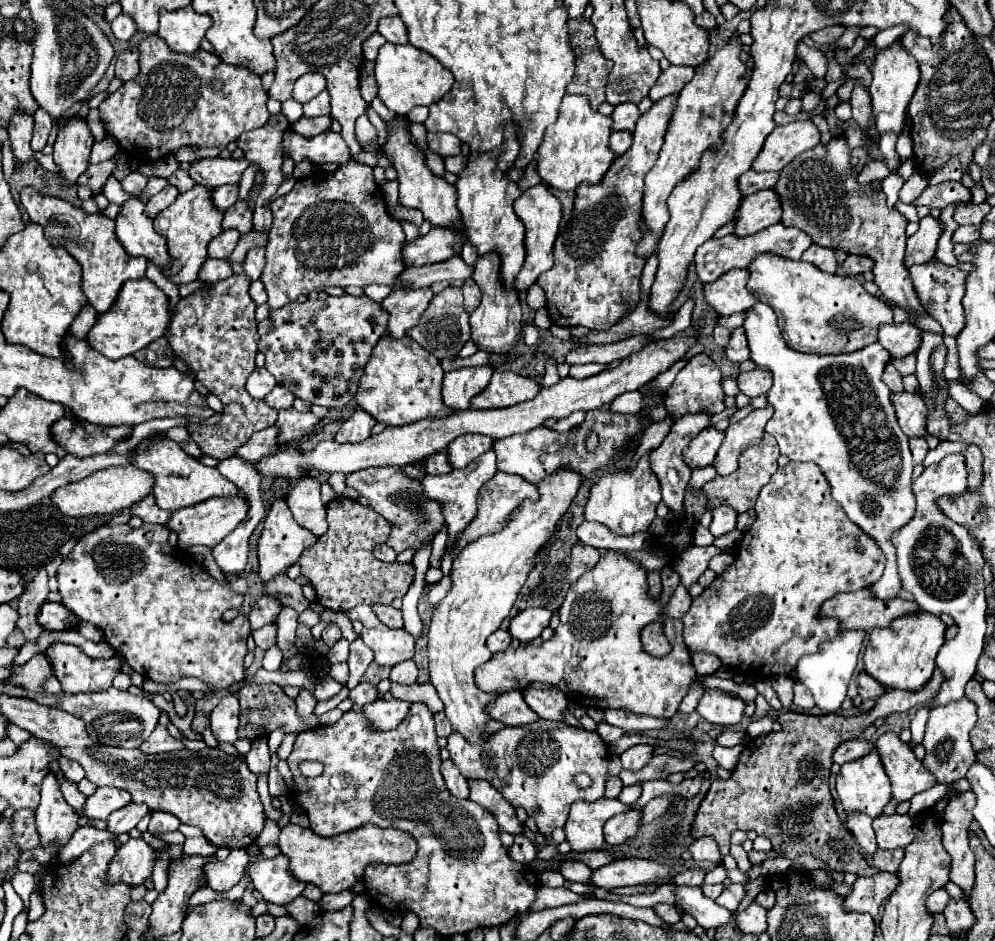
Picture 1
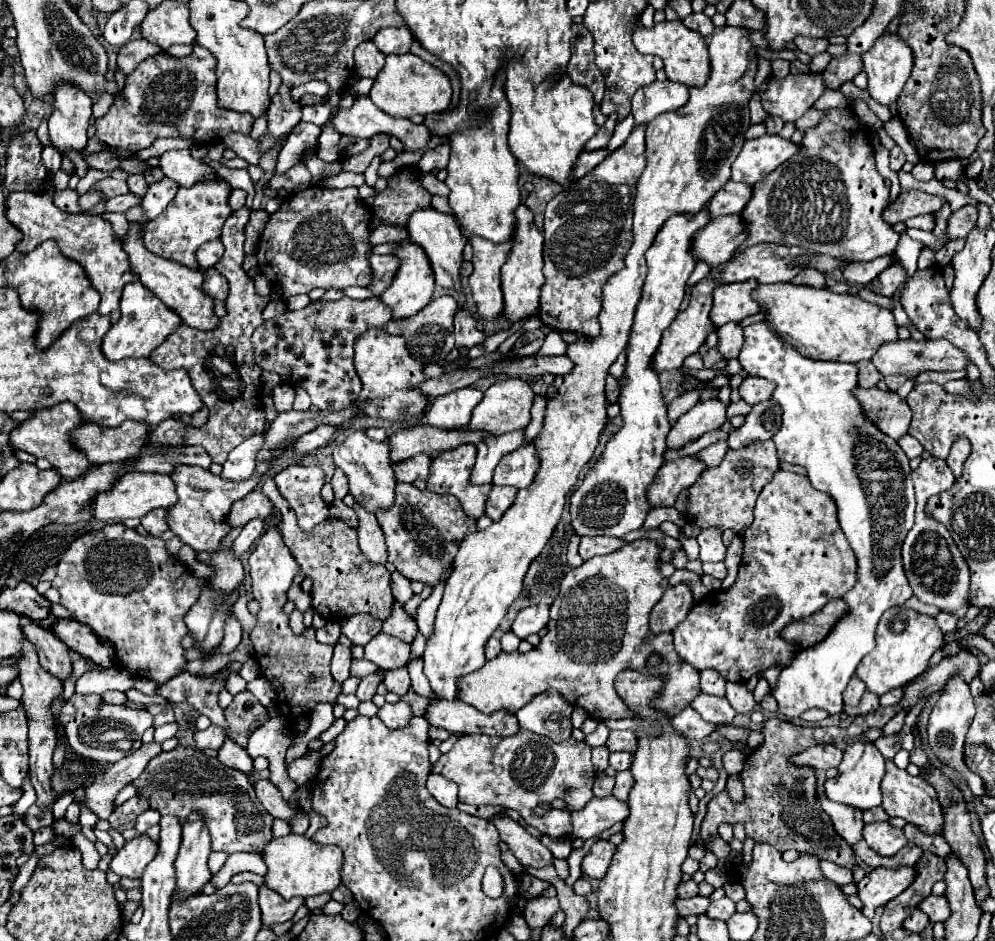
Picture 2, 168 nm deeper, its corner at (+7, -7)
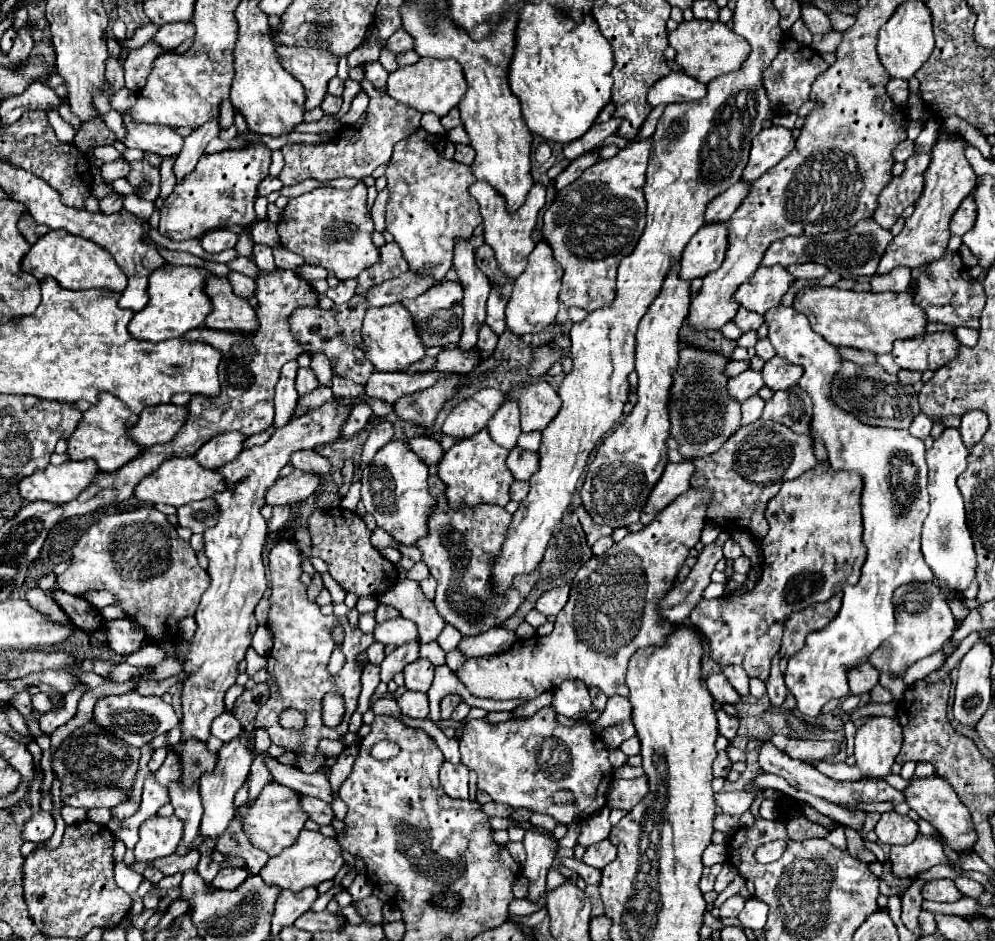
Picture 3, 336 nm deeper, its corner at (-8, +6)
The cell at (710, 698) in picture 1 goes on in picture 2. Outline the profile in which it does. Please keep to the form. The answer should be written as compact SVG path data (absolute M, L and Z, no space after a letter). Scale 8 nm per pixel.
M698 694L692 702L692 708L706 720L712 724L730 724L736 716L736 710L728 704L726 698L716 698L716 696L708 696L708 694Z

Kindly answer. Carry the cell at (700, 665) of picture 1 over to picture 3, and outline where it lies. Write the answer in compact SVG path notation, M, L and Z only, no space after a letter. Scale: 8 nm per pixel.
M729 665L729 667L723 669L723 673L727 675L729 683L735 687L735 691L737 691L741 697L749 695L749 677L747 677L747 673L743 673L743 667Z

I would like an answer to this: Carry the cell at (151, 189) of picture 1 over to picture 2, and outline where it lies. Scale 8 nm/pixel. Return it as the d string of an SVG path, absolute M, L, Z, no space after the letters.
M128 192L128 194L124 194L124 196L110 198L110 200L106 202L106 210L108 210L108 212L126 212L128 208L138 206L140 202L142 202L142 198L140 198L140 196L136 196L136 194L132 194L132 192Z

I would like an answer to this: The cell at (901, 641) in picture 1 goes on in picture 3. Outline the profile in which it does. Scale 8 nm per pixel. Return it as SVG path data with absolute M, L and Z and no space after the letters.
M935 583L901 585L893 593L893 605L895 605L895 615L897 615L895 633L879 649L875 649L875 653L871 653L869 663L879 671L881 687L891 691L895 701L899 701L899 697L903 697L903 693L907 689L903 683L905 671L915 661L939 651L943 647L943 643L951 639L951 635L955 631L955 619L953 619L953 613L949 609L945 597L941 595L941 589Z

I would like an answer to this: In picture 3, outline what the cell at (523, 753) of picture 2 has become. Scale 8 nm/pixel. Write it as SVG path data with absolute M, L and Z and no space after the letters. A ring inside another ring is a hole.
M551 707L539 709L533 717L489 723L473 719L465 725L461 737L461 763L473 767L479 775L477 789L491 795L493 801L509 807L525 807L533 813L547 813L557 823L569 825L581 821L607 803L607 785L613 781L613 767L607 759L607 747L585 723L571 727L555 719ZM561 789L571 791L571 803L555 803L553 795Z

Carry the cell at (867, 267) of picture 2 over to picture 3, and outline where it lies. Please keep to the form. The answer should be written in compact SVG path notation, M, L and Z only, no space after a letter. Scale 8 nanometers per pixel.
M947 131L939 133L935 145L931 147L931 163L925 171L923 193L915 201L913 215L905 219L905 227L887 247L877 273L889 273L895 267L917 269L923 267L925 263L939 261L947 255L947 241L951 237L949 233L951 215L977 185L977 175L973 173L971 165L965 159L965 147L967 143L959 133L947 133Z

